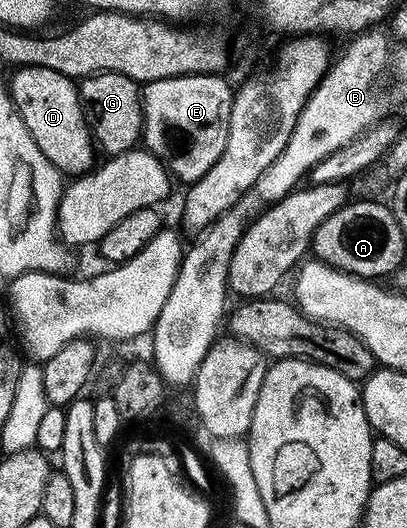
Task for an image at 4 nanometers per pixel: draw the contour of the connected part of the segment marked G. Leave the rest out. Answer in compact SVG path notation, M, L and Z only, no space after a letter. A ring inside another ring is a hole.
M106 72L105 74L89 74L88 77L79 79L78 89L88 129L92 131L95 145L103 153L105 150L105 155L121 154L133 149L141 141L144 133L141 83L135 82L130 76L122 76L118 72Z

